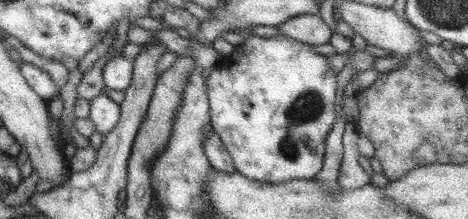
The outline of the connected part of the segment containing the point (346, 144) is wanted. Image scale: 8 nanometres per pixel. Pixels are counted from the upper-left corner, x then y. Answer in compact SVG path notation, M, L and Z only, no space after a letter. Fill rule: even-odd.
M348 122L343 134L343 160L339 172L340 186L344 189L361 188L370 182L370 176L359 165L359 140L361 135L355 130L355 124Z

